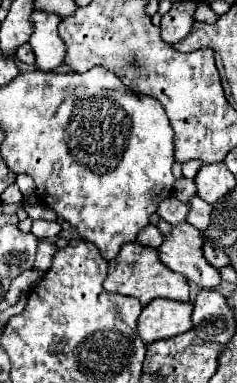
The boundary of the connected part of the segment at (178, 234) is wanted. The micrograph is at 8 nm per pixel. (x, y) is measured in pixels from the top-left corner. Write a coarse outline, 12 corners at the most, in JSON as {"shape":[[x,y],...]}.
{"shape":[[171,225],[157,253],[201,289],[221,273],[203,257],[201,231]]}

